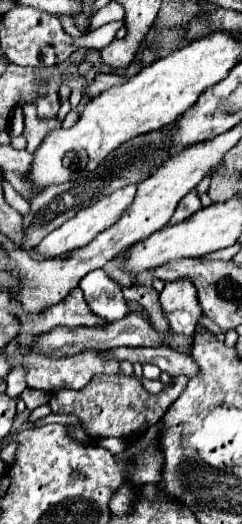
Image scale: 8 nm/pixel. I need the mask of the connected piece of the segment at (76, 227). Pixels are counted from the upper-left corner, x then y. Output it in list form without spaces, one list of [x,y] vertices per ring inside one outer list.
[[[126,185],[124,189],[118,189],[118,191],[114,191],[112,195],[108,195],[108,197],[104,197],[104,199],[100,199],[100,201],[96,201],[96,203],[92,203],[92,205],[80,209],[72,219],[68,219],[64,225],[60,225],[60,227],[54,229],[50,235],[46,235],[46,237],[36,245],[36,253],[42,255],[42,257],[58,257],[58,255],[62,255],[62,253],[66,253],[66,251],[74,251],[74,249],[78,249],[78,247],[88,245],[88,243],[94,239],[96,233],[108,229],[112,223],[116,223],[116,219],[120,219],[120,215],[122,215],[122,213],[128,209],[128,205],[132,203],[134,195],[136,195],[136,187],[134,187],[134,185]]]

